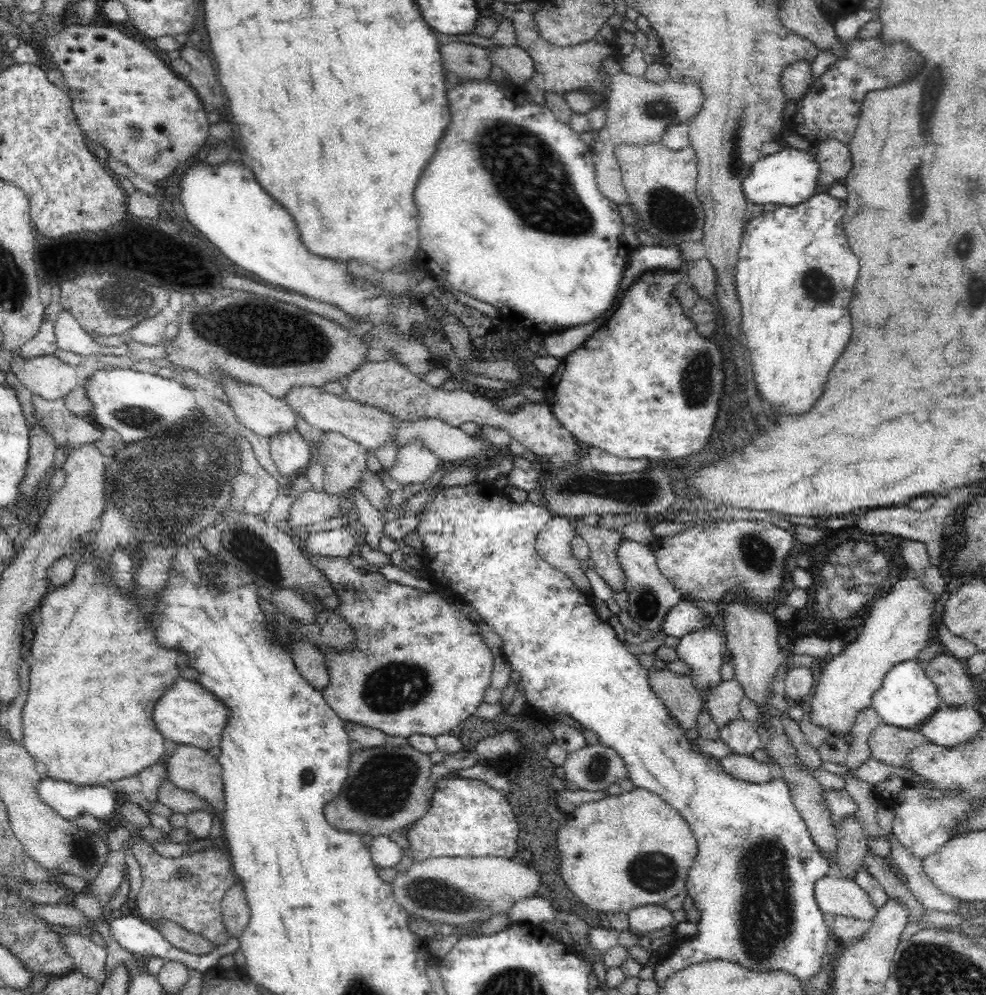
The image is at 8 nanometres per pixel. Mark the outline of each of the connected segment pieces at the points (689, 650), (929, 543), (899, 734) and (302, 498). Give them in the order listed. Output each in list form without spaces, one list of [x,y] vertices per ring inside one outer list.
[[[716,624],[708,629],[689,633],[680,638],[675,650],[682,662],[688,664],[693,686],[702,694],[722,682],[722,640]]]
[[[962,490],[956,492],[946,492],[946,496],[938,498],[932,507],[926,512],[916,512],[910,508],[878,508],[878,510],[871,510],[870,512],[858,512],[858,528],[861,532],[868,532],[868,534],[894,534],[894,536],[902,536],[902,538],[909,538],[910,540],[917,540],[923,542],[926,546],[927,554],[931,565],[938,568],[942,559],[942,542],[941,538],[944,535],[944,522],[949,518],[954,510],[967,504],[970,495]]]
[[[881,722],[868,738],[870,753],[886,765],[906,767],[911,750],[931,744],[928,737],[916,731],[893,727]]]
[[[312,489],[297,496],[287,520],[291,529],[292,527],[306,529],[307,525],[336,517],[346,502],[347,496],[328,496],[326,492],[315,492]]]

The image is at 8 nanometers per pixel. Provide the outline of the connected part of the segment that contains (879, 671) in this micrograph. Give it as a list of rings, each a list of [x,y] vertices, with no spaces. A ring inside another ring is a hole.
[[[907,568],[898,576],[896,584],[888,593],[875,599],[870,616],[862,624],[861,634],[854,639],[850,646],[846,646],[840,654],[834,655],[830,662],[826,662],[824,670],[816,686],[809,692],[810,696],[804,702],[803,710],[808,710],[807,714],[812,721],[813,726],[822,727],[825,731],[835,737],[841,738],[851,732],[852,724],[858,716],[861,709],[871,706],[872,695],[882,686],[884,676],[887,672],[899,662],[916,659],[918,653],[928,646],[930,630],[932,630],[931,614],[934,611],[934,599],[923,587],[923,582],[918,582],[913,576],[910,568]]]

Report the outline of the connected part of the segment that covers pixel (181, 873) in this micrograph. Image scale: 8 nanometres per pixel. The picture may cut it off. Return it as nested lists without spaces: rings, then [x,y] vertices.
[[[133,839],[129,846],[140,865],[142,877],[141,891],[132,904],[134,914],[138,914],[140,918],[150,922],[150,924],[154,924],[160,919],[174,921],[174,923],[183,926],[186,930],[202,935],[215,946],[223,945],[229,939],[222,922],[223,909],[221,908],[221,902],[225,892],[238,880],[232,868],[232,863],[228,860],[226,854],[214,847],[173,858],[160,855],[154,847],[143,840]]]

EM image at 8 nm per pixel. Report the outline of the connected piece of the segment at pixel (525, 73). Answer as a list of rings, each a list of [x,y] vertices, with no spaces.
[[[517,45],[512,47],[486,47],[491,52],[490,59],[494,61],[494,65],[501,68],[512,82],[520,84],[522,86],[528,84],[532,76],[535,74],[535,67],[529,54],[526,54],[525,50],[518,47]]]

